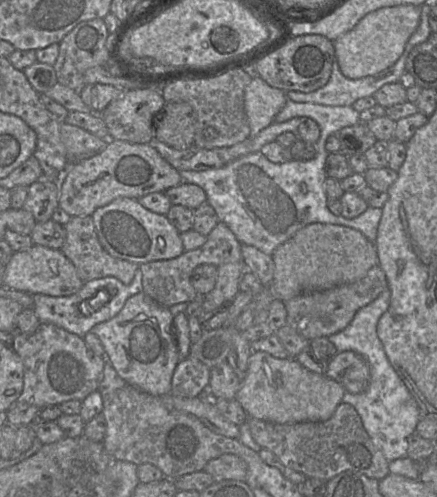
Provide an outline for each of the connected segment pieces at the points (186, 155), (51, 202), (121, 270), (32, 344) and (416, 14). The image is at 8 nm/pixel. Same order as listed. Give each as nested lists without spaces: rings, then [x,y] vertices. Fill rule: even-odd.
[[[292,118],[288,121],[273,122],[261,130],[255,137],[248,137],[241,143],[230,147],[215,149],[202,149],[194,145],[185,150],[176,150],[153,138],[148,144],[154,147],[157,152],[177,171],[206,171],[220,168],[227,163],[250,153],[259,152],[261,148],[284,132],[297,133],[300,120]]]
[[[41,178],[29,185],[23,209],[30,212],[37,222],[50,220],[58,206],[59,181]]]
[[[76,216],[64,225],[66,238],[61,248],[63,254],[73,263],[79,278],[84,282],[112,276],[128,285],[132,282],[139,264],[111,256],[101,245],[92,216]]]
[[[41,323],[33,334],[14,332],[11,345],[24,365],[24,386],[16,403],[28,403],[41,409],[69,400],[83,401],[98,390],[106,358],[95,354],[85,340],[55,324]]]
[[[399,5],[373,11],[357,25],[334,41],[335,55],[341,73],[348,79],[376,75],[393,66],[419,26],[421,6]]]

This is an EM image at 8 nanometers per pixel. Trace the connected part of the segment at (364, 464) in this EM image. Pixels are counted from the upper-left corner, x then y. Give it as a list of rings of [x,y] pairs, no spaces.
[[[341,402],[333,415],[322,422],[278,424],[248,417],[252,438],[273,452],[290,469],[303,473],[307,478],[328,481],[345,471],[353,471],[381,480],[389,472],[389,462],[373,444],[365,431],[357,411]]]

